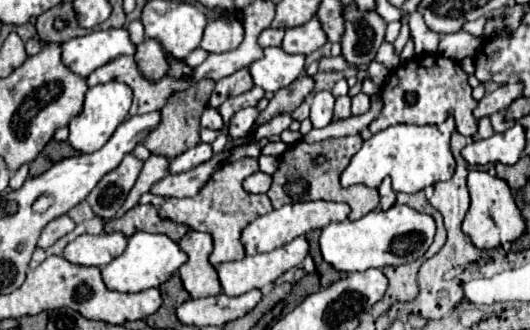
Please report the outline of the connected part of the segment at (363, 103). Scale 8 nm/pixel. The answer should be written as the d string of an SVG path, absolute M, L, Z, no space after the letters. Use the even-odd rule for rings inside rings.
M356 94L354 98L352 98L352 114L354 116L362 116L362 114L366 114L370 110L370 98L366 96L366 94Z

